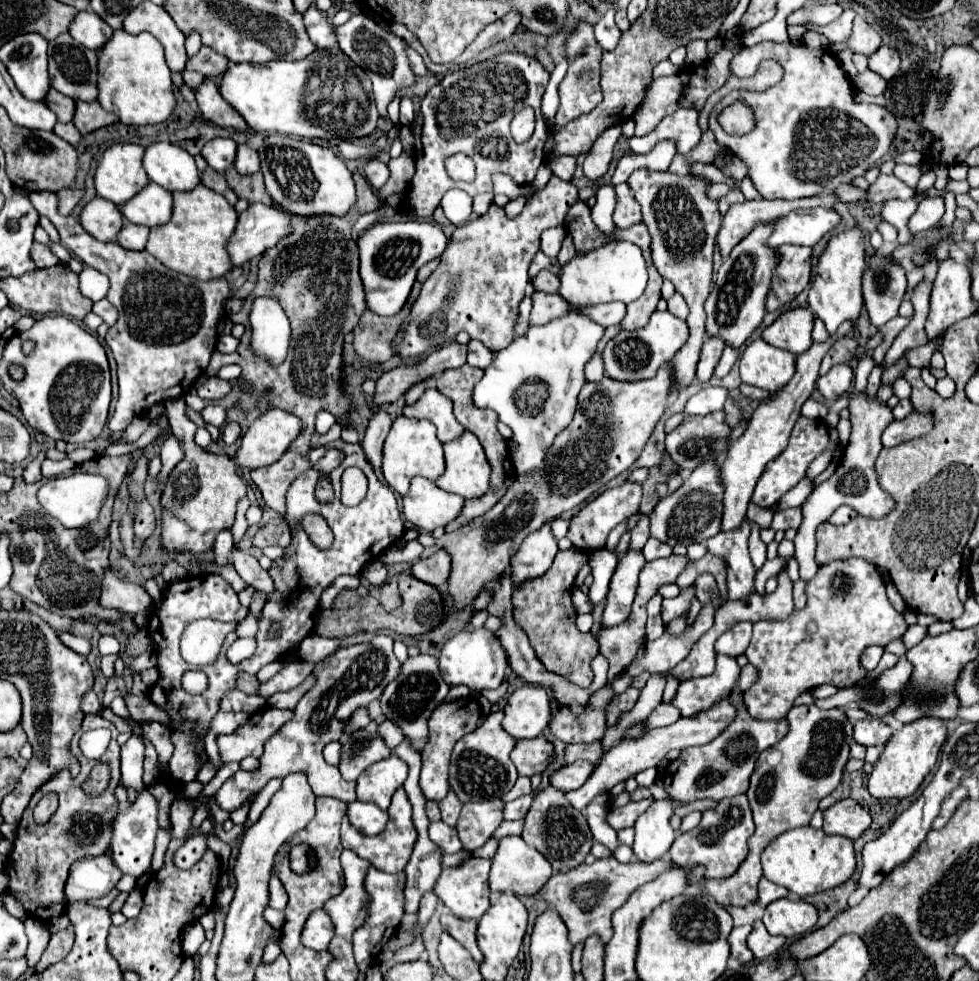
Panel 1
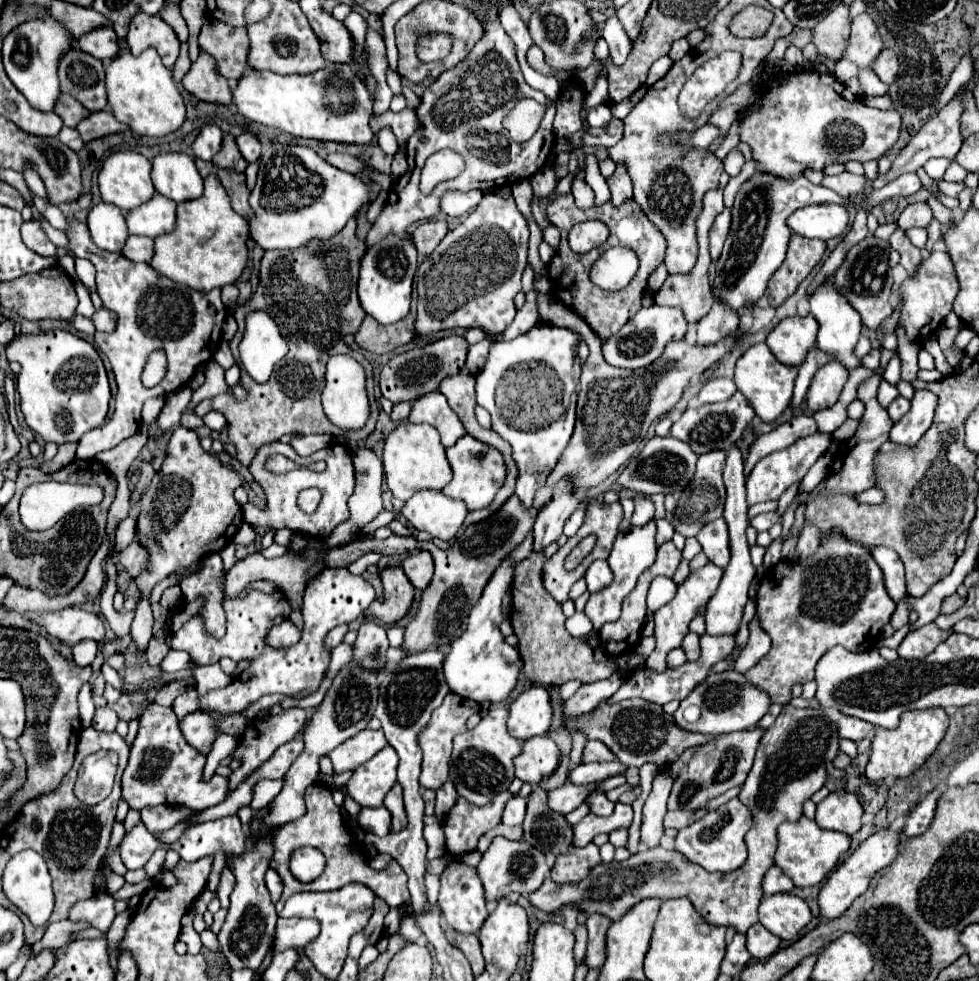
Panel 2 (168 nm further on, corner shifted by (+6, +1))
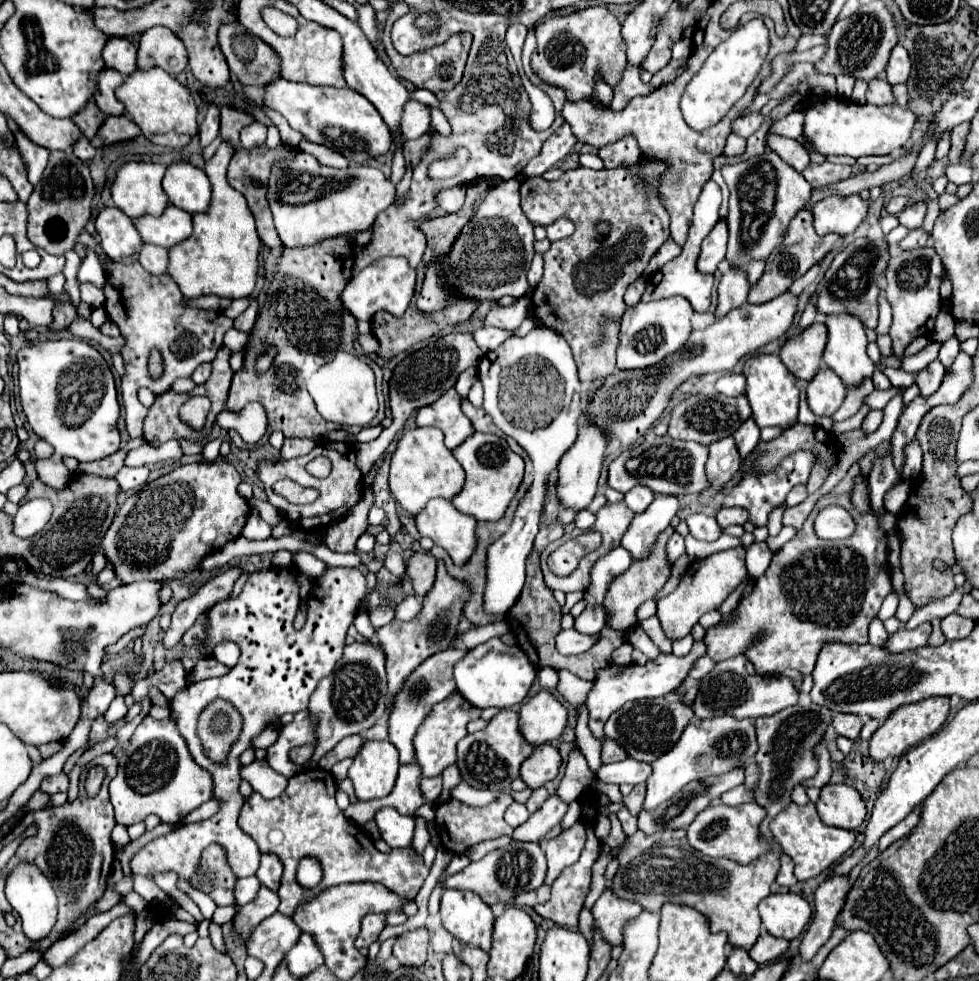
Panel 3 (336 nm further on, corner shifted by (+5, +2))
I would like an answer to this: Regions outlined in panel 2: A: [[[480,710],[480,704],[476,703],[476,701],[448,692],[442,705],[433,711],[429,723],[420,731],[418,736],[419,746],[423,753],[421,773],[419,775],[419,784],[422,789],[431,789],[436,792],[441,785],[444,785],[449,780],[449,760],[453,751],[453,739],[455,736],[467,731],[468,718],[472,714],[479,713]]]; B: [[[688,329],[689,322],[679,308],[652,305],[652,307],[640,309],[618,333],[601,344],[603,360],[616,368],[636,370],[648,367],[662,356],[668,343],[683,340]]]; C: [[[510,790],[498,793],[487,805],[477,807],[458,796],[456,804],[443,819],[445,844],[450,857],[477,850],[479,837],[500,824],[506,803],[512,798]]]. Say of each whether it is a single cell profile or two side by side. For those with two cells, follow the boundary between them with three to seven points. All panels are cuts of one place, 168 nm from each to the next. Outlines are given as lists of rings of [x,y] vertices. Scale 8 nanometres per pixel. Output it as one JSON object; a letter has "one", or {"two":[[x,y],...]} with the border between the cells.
{"A":"one","B":"one","C":"one"}

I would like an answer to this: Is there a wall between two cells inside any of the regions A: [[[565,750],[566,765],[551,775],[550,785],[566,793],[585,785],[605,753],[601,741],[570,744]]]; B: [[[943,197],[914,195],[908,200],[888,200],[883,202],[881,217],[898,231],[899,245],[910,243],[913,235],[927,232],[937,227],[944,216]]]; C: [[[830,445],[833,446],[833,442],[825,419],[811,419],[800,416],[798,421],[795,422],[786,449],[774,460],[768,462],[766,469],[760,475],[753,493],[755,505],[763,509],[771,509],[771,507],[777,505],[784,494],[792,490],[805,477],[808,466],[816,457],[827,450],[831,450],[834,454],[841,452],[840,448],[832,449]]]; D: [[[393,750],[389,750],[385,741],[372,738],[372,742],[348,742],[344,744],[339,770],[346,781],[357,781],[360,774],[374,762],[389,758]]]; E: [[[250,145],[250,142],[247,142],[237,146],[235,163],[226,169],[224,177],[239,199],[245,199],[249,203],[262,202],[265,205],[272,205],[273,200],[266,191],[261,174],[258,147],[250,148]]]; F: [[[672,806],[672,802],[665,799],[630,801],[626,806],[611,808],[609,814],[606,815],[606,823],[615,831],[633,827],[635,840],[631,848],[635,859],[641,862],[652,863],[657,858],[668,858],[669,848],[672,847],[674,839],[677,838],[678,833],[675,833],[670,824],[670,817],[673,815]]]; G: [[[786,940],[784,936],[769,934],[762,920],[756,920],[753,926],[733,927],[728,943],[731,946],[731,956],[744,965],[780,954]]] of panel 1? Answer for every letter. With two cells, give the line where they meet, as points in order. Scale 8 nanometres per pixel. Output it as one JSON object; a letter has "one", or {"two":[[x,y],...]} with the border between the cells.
{"A":{"two":[[595,764],[588,760],[576,760],[566,765]]},"B":{"two":[[921,196],[915,210],[906,222],[912,235]]},"C":"one","D":"one","E":{"two":[[234,164],[240,174],[260,171]]},"F":{"two":[[652,800],[636,818],[633,827]]},"G":{"two":[[753,926],[747,935],[746,944],[755,960]]}}

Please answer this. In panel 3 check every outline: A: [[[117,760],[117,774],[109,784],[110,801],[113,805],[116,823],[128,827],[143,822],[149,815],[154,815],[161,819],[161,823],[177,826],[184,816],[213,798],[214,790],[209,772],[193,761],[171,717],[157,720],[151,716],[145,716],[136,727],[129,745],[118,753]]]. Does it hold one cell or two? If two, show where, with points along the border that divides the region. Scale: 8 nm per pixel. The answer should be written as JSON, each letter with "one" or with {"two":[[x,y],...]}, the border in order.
{"A":"one"}

